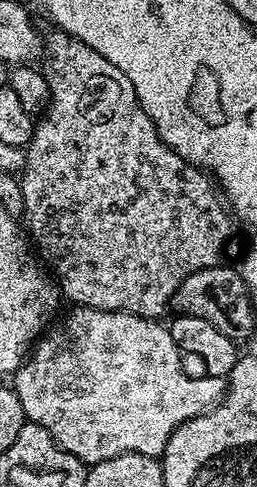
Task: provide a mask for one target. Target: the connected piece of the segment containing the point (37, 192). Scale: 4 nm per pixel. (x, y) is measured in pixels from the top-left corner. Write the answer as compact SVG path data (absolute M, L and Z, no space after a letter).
M55 28L52 31L52 34L48 38L46 35L45 38L45 58L48 58L45 75L49 96L45 109L35 122L31 142L25 147L25 161L21 171L21 192L25 192L22 221L25 223L26 233L37 254L39 249L38 257L42 259L45 266L47 261L46 269L53 275L62 297L66 301L68 298L68 303L102 310L120 310L142 318L162 319L164 317L162 314L166 312L167 306L169 310L177 288L187 274L206 266L220 265L222 258L219 257L222 256L235 226L237 230L236 219L211 175L192 162L186 162L181 156L177 156L177 152L173 152L173 148L169 148L161 140L153 120L141 108L139 97L133 88L133 80L129 80L129 76L125 76L125 72L121 72L117 64L109 64L109 60L105 60L101 52L89 48L89 44L85 44L81 39L73 37L66 30Z

